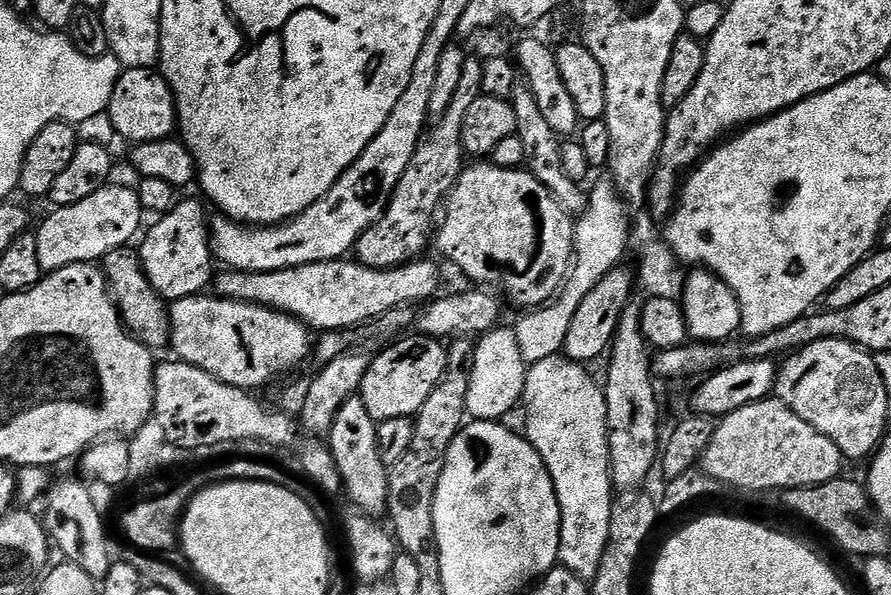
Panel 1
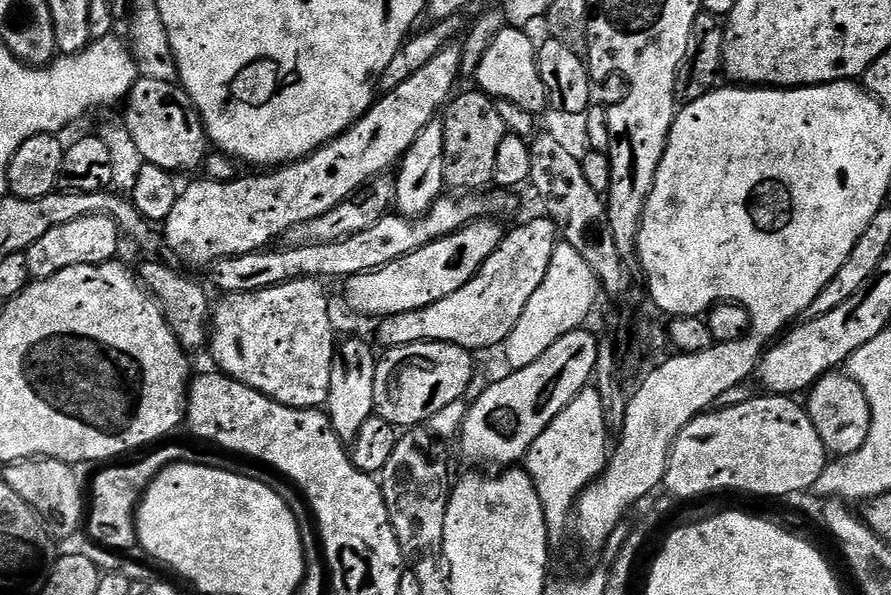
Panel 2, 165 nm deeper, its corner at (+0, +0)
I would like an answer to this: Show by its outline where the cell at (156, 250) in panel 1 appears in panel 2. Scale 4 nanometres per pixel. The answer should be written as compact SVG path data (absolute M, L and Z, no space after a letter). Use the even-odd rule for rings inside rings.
M443 48L426 66L422 66L422 70L418 70L418 74L414 74L414 78L406 78L406 82L402 82L402 86L398 86L393 92L383 93L361 120L356 121L342 135L319 148L317 152L305 156L303 160L277 167L267 174L256 174L260 176L241 175L230 182L199 178L200 180L194 181L185 192L183 189L177 195L174 210L170 210L170 214L163 220L165 246L182 263L189 264L192 268L205 267L204 269L227 256L241 256L247 252L267 249L279 236L280 239L287 237L290 229L334 210L334 206L350 199L365 184L395 169L406 150L410 150L414 138L422 134L422 126L437 119L438 113L452 99L452 87L455 86L456 80L460 79L460 48Z

